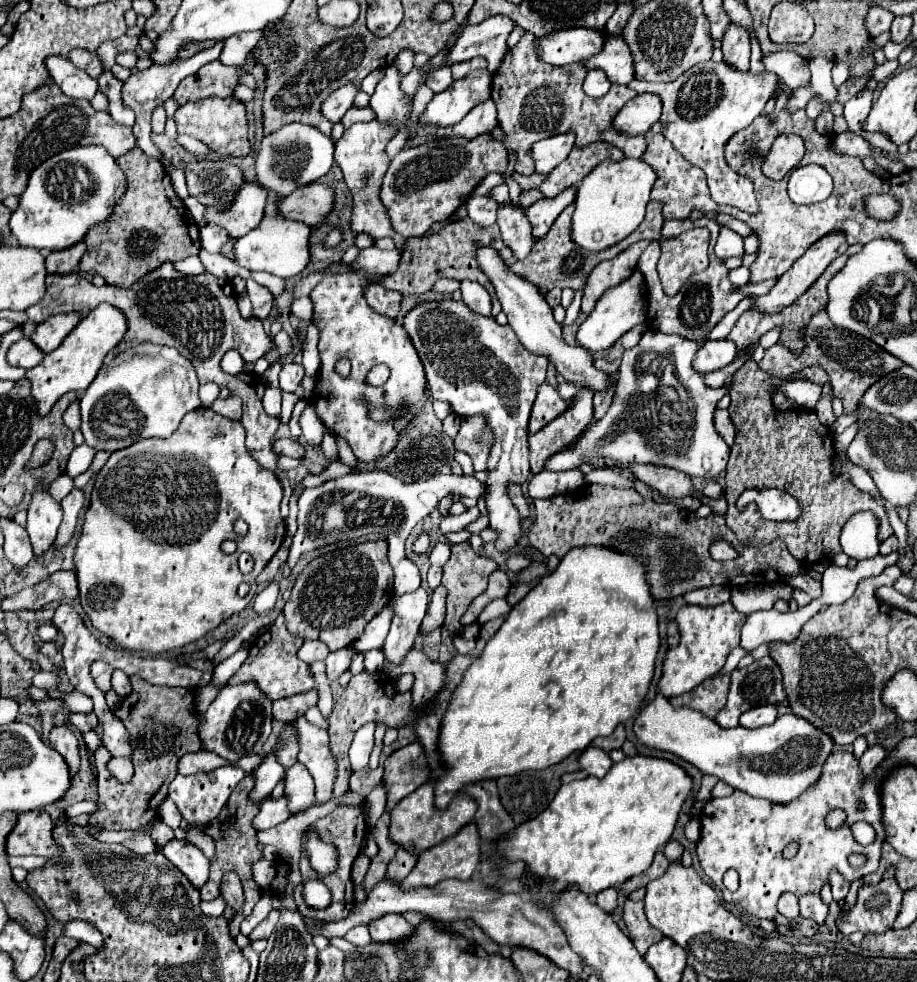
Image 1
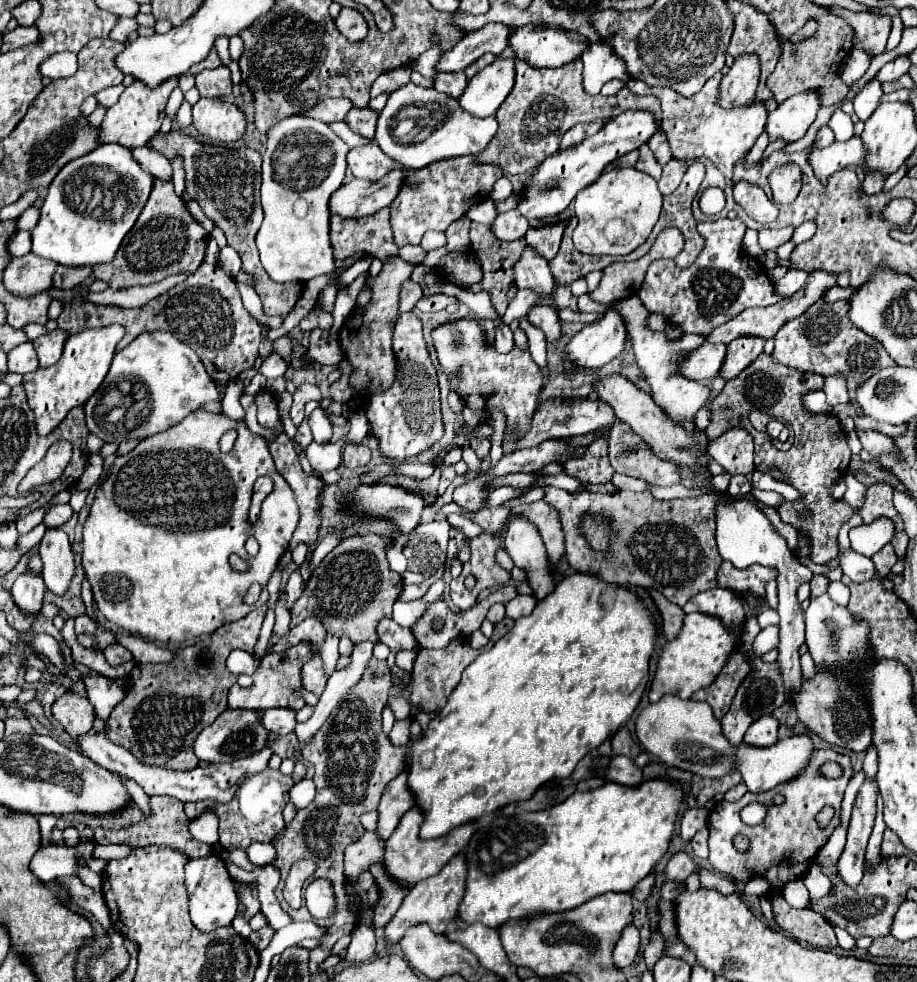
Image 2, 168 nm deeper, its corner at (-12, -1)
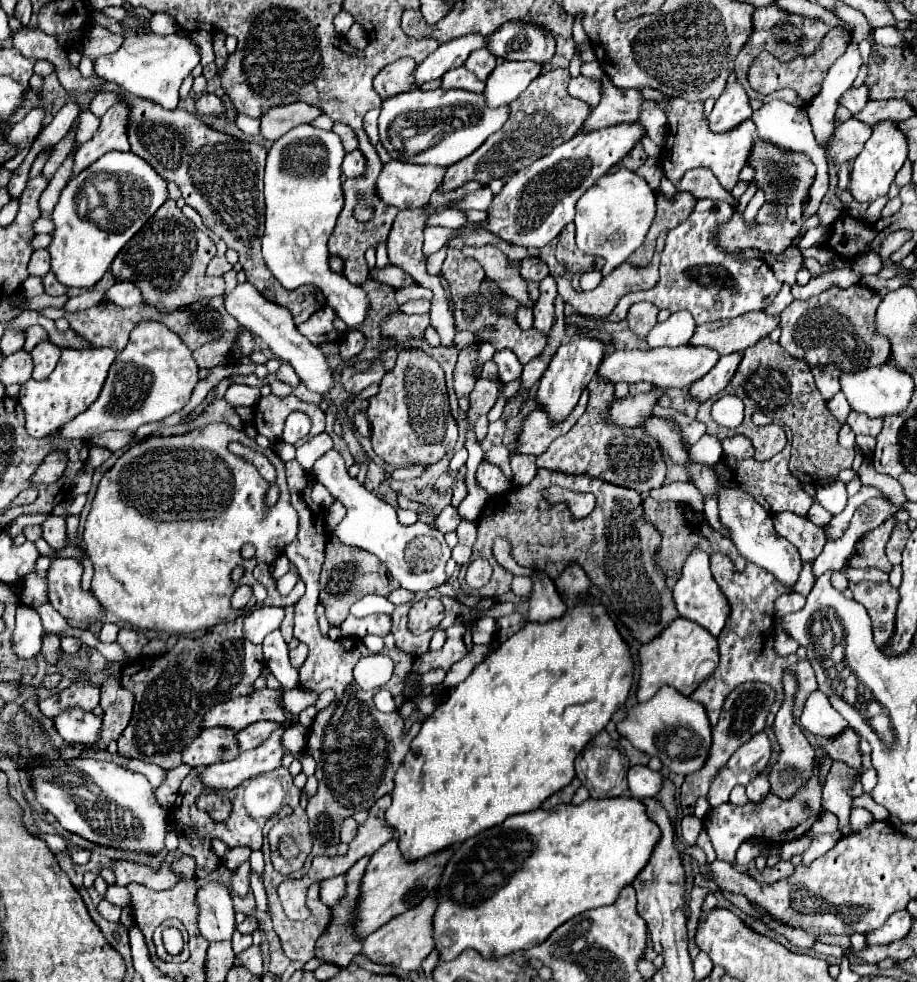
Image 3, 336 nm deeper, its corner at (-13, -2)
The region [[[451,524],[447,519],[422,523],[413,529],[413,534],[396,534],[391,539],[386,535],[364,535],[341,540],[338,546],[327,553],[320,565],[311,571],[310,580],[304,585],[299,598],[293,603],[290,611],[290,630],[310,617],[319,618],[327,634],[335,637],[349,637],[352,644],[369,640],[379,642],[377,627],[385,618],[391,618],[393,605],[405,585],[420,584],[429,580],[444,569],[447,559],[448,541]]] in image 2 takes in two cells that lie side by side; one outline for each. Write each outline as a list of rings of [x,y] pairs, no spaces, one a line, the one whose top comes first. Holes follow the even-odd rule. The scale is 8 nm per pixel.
[[[447,519],[434,520],[430,523],[422,523],[413,529],[413,534],[396,534],[390,539],[387,552],[388,563],[392,572],[399,573],[405,585],[420,584],[429,580],[430,576],[436,575],[444,569],[447,559],[448,541],[451,524]]]
[[[364,535],[341,540],[327,553],[320,565],[311,571],[299,598],[290,611],[290,630],[310,617],[319,618],[327,634],[349,637],[352,644],[369,640],[379,642],[377,627],[385,618],[391,618],[393,605],[405,587],[399,573],[392,572],[387,552],[390,537]]]

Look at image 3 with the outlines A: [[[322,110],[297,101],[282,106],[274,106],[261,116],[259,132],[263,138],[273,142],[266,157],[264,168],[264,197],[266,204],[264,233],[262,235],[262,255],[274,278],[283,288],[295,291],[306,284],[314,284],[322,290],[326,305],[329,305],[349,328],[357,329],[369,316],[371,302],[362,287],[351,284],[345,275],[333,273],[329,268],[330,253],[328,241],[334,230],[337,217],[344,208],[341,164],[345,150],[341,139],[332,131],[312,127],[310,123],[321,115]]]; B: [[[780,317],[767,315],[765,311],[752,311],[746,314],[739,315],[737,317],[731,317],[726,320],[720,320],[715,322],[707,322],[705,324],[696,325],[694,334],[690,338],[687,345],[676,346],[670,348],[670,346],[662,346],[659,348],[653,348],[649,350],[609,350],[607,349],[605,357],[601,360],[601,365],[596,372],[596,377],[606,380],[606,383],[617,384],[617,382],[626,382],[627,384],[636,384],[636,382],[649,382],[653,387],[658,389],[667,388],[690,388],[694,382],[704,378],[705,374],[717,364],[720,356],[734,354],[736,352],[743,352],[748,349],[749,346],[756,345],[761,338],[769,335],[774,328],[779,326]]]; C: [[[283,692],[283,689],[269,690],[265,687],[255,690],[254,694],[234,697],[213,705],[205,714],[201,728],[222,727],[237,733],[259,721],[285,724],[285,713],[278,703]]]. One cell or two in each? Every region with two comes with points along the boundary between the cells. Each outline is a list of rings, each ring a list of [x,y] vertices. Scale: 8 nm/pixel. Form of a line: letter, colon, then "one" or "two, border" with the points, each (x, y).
A: two, border (309, 123), (302, 123), (292, 127), (273, 142)
B: two, border (687, 343), (708, 346), (720, 355)
C: one

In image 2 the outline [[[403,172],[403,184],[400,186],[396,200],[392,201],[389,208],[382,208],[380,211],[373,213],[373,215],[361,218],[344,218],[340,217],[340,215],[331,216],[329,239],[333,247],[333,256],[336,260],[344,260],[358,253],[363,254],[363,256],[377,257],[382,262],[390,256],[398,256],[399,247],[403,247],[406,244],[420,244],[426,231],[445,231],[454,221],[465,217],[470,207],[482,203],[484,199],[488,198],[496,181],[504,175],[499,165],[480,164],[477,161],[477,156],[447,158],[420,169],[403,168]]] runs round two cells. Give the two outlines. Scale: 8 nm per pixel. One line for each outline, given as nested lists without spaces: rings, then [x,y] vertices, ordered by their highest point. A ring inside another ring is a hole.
[[[477,156],[447,158],[420,169],[403,168],[403,172],[398,196],[389,205],[393,241],[398,247],[420,244],[426,231],[445,231],[454,221],[465,217],[470,207],[487,199],[496,181],[504,175],[499,165],[480,164]]]
[[[382,208],[380,211],[367,217],[344,218],[340,215],[333,215],[329,221],[329,239],[333,247],[333,256],[336,260],[344,260],[355,256],[358,253],[363,256],[374,256],[380,261],[387,260],[390,256],[398,256],[399,247],[393,241],[391,215],[389,208]]]

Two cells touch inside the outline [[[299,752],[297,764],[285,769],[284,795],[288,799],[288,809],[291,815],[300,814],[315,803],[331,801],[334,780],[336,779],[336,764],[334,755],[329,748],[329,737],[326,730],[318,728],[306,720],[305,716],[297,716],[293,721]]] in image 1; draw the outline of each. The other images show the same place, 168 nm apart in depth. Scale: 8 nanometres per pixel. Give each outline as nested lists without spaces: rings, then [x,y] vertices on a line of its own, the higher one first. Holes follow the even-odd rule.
[[[297,716],[293,721],[299,752],[297,761],[304,764],[315,783],[315,801],[326,803],[331,801],[336,764],[329,748],[329,737],[326,730],[318,728],[306,720],[305,716]]]
[[[300,761],[285,769],[284,795],[291,815],[300,814],[315,805],[315,783],[310,771]]]

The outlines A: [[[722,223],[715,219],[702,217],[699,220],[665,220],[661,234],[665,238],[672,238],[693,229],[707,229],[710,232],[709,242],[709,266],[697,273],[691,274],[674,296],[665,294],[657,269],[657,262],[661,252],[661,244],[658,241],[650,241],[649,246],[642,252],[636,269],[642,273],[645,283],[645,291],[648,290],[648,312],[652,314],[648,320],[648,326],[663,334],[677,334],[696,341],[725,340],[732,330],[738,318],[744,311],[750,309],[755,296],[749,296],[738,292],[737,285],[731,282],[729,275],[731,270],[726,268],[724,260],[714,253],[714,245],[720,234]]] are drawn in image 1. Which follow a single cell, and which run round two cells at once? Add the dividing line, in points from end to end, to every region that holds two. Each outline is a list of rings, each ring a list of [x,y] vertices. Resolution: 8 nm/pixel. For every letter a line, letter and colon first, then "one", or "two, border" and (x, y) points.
A: two, border (746, 297), (704, 337), (705, 340)

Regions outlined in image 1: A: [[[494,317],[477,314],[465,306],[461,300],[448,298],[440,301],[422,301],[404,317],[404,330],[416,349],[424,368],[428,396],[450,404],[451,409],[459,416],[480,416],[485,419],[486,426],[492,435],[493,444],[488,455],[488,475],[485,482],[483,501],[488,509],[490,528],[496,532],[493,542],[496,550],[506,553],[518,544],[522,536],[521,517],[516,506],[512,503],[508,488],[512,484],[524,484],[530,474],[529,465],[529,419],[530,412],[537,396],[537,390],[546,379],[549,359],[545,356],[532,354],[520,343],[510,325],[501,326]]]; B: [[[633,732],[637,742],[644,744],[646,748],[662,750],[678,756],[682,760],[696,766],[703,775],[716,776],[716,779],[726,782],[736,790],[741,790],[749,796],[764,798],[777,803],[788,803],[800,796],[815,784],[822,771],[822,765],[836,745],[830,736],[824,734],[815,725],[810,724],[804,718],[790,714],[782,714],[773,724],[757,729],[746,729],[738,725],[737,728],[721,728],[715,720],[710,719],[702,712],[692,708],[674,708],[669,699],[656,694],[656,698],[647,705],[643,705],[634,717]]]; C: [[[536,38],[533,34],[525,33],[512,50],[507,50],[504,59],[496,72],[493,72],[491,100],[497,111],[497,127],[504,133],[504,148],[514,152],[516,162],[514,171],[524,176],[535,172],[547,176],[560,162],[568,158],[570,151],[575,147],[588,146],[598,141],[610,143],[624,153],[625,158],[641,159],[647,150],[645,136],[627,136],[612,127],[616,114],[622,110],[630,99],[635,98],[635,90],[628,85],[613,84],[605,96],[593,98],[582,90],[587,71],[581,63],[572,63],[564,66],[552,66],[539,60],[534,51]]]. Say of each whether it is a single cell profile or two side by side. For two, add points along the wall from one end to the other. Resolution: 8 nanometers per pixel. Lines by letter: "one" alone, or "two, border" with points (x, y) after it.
A: one
B: one
C: two, border (575, 146), (576, 137), (570, 131), (538, 140), (531, 147), (535, 171)

